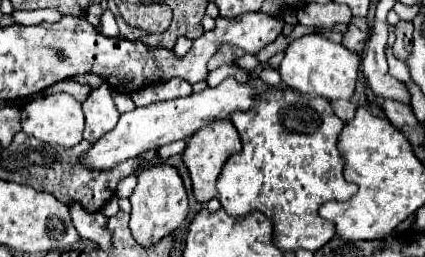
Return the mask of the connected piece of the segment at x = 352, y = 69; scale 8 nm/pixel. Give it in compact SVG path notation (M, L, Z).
M303 35L291 41L279 65L281 81L289 89L303 93L303 95L325 97L329 101L353 97L353 91L357 85L357 71L359 71L359 55L345 49L339 43L333 43L325 35Z

